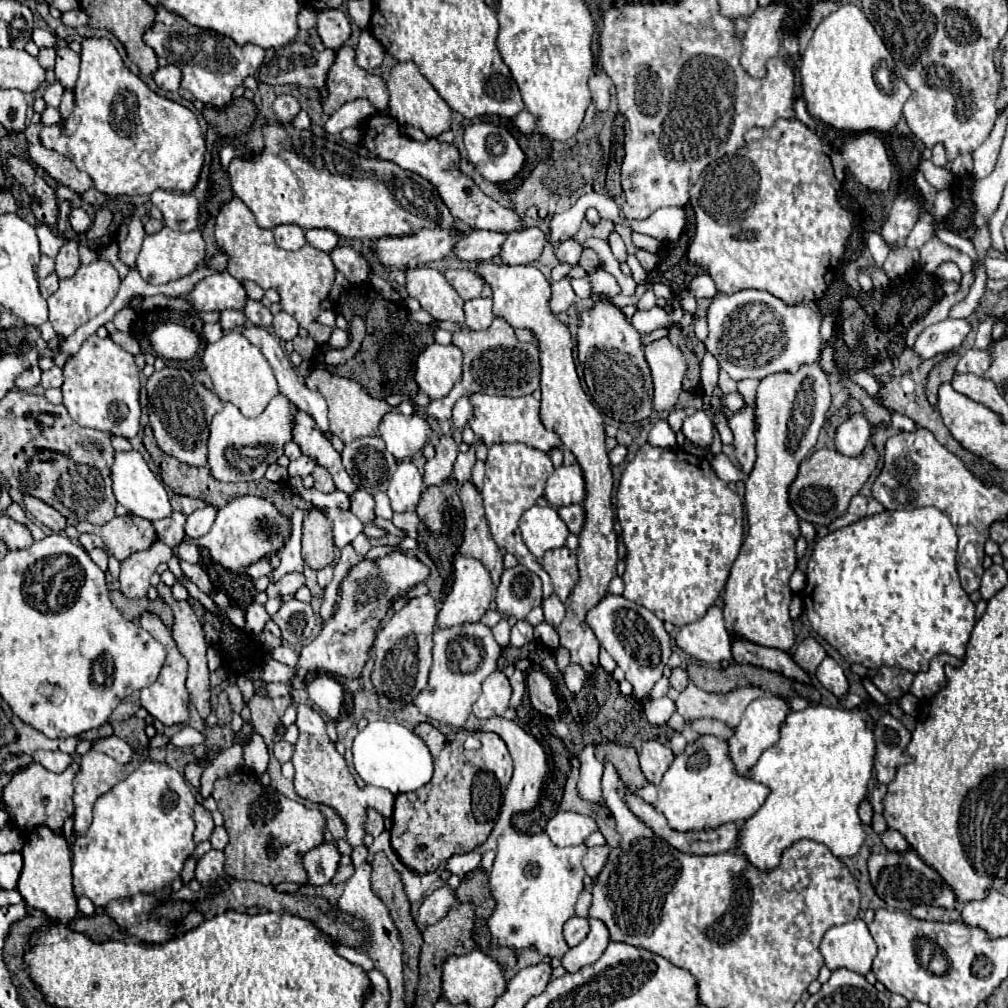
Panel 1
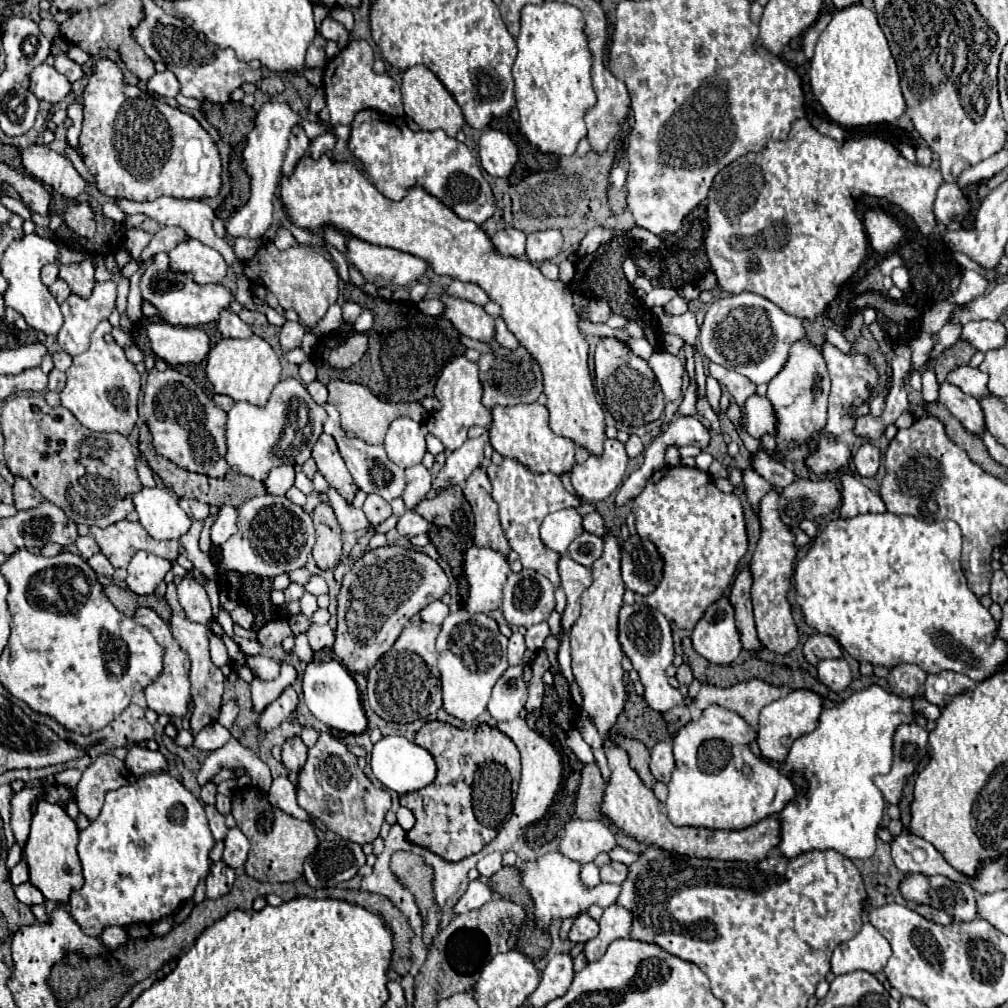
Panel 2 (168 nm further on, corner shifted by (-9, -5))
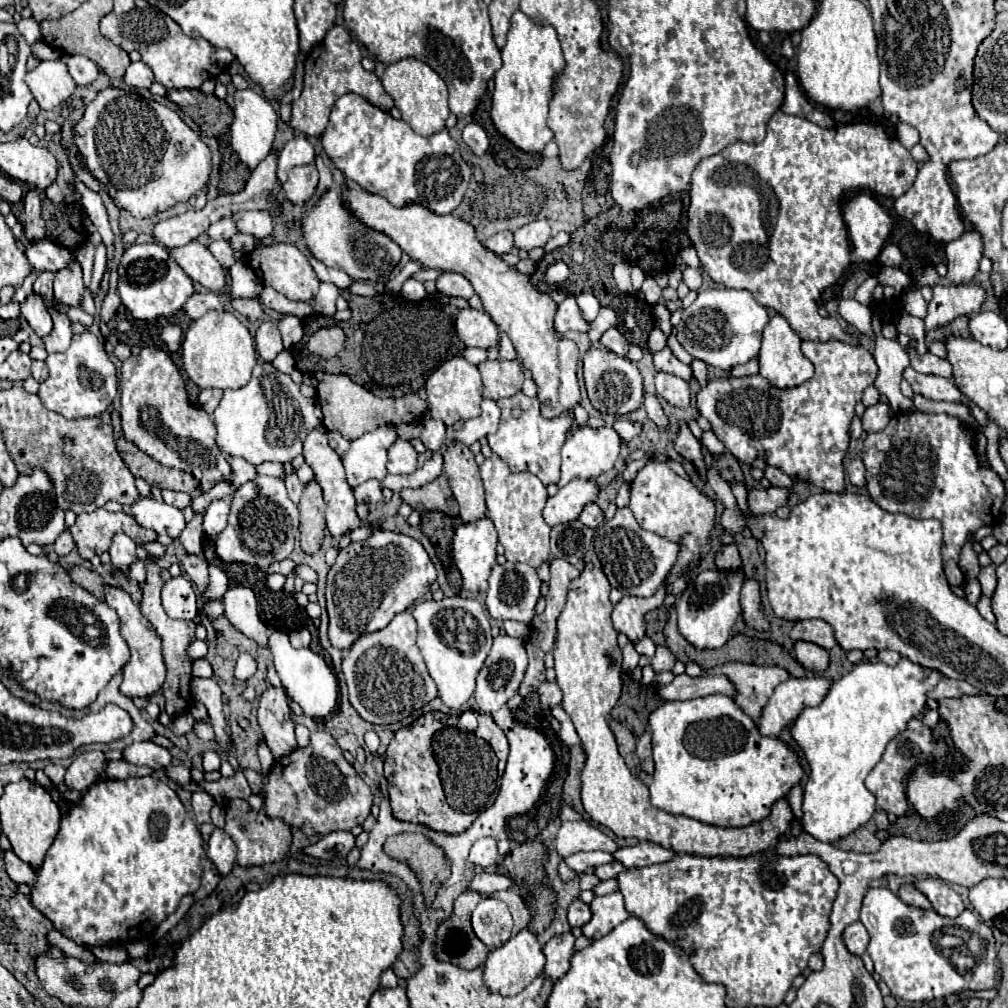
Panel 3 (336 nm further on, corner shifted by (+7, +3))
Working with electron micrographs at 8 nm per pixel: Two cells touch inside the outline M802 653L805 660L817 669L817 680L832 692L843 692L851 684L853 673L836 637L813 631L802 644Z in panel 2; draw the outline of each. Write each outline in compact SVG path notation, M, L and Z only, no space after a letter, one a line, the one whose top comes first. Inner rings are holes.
M814 631L806 643L802 644L802 653L812 666L816 666L820 660L842 658L844 655L836 637Z
M844 657L820 660L815 666L817 680L825 684L832 692L843 692L853 680L853 673Z

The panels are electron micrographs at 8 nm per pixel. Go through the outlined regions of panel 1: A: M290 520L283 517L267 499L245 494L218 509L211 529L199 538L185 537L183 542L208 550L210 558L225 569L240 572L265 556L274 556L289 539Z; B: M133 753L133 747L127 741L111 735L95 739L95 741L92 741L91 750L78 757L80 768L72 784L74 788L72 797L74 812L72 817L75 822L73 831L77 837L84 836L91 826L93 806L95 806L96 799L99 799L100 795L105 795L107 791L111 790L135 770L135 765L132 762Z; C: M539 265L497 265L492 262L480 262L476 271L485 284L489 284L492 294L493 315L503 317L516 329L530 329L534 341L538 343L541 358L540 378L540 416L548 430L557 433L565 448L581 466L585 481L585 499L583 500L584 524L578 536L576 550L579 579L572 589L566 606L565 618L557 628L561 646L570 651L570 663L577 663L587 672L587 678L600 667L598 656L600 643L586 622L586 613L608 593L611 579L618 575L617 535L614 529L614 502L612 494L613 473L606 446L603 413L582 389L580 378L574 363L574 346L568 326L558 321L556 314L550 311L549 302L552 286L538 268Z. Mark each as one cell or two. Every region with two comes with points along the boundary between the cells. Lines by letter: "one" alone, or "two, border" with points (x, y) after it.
A: one
B: two, border (91, 750), (103, 752), (122, 763), (131, 762)
C: one

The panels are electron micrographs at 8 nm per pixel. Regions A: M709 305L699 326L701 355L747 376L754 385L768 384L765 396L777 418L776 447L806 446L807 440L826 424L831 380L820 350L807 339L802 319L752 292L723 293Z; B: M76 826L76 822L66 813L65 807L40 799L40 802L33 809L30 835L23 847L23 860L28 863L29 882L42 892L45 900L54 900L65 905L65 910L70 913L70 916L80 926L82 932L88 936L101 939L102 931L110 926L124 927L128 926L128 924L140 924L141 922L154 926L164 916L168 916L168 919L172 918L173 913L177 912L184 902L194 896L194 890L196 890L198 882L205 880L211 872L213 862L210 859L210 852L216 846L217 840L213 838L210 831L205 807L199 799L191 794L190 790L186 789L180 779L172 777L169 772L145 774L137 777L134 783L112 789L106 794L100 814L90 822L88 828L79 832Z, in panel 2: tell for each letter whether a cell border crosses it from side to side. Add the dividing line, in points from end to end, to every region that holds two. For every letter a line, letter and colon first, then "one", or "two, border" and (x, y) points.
A: two, border (806, 339), (798, 339), (789, 348), (786, 362), (768, 383)
B: two, border (79, 832), (76, 850), (80, 862), (82, 883), (69, 894), (66, 905)

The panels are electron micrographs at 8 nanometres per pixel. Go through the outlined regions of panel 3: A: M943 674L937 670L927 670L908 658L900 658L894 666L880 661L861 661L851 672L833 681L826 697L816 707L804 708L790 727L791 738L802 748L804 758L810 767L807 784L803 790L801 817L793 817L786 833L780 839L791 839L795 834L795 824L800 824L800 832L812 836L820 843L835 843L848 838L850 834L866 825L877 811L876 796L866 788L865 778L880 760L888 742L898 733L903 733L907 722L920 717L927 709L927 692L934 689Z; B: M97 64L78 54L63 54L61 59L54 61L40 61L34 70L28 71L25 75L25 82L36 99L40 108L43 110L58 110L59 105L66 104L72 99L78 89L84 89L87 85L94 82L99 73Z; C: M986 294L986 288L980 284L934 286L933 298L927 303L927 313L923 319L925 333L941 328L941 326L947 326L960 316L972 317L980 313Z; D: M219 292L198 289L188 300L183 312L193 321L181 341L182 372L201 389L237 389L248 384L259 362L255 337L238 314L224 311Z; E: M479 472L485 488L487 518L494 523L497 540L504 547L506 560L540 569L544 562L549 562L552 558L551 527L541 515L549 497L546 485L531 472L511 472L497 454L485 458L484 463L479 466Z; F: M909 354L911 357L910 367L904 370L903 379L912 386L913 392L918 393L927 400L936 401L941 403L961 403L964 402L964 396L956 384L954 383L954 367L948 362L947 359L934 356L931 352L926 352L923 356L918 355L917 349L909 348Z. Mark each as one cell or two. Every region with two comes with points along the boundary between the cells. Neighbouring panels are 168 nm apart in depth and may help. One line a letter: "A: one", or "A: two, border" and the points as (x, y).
A: one
B: two, border (61, 59), (69, 74), (78, 88)
C: one
D: two, border (223, 311), (210, 310), (193, 321)
E: one
F: two, border (910, 367), (922, 373), (941, 375), (952, 379)

